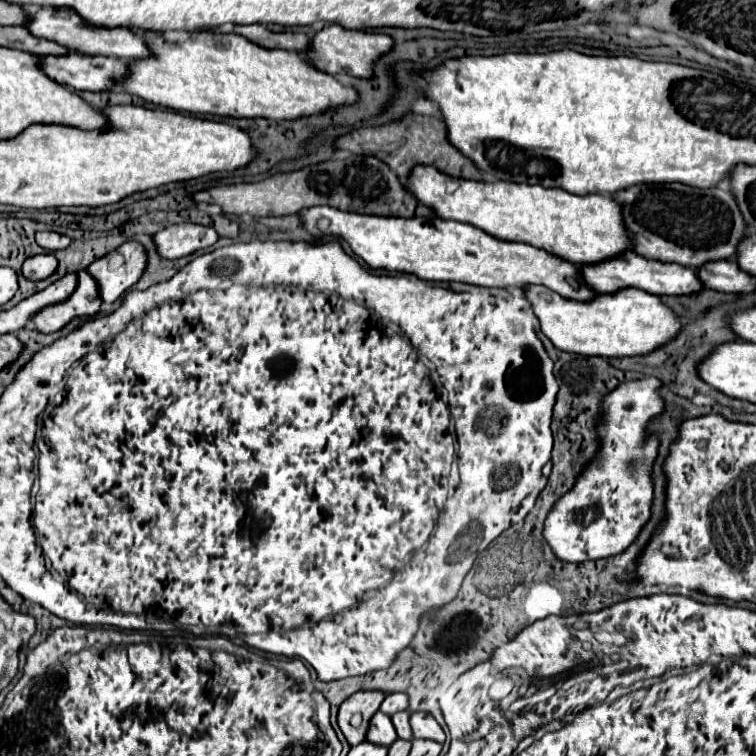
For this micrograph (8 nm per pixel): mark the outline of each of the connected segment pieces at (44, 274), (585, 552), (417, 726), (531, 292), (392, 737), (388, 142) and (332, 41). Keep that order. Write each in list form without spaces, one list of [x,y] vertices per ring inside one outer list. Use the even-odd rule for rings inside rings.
[[[46,253],[46,255],[36,255],[32,259],[28,259],[22,267],[22,273],[26,279],[32,279],[32,281],[42,281],[42,279],[48,279],[58,267],[58,261],[52,253]]]
[[[646,377],[640,381],[626,381],[618,385],[612,393],[608,393],[608,397],[604,397],[602,421],[596,427],[596,433],[600,433],[600,453],[596,455],[598,457],[596,465],[592,465],[588,473],[580,475],[580,481],[576,481],[574,489],[568,491],[554,505],[554,509],[548,513],[544,523],[544,537],[558,557],[572,563],[582,563],[588,559],[606,559],[628,549],[634,543],[634,539],[640,535],[642,527],[652,517],[652,497],[654,497],[652,467],[660,445],[658,437],[650,435],[648,425],[654,417],[662,413],[664,413],[664,399],[658,393],[658,389],[654,389],[654,377]]]
[[[416,711],[416,713],[412,713],[410,723],[412,723],[412,731],[414,731],[416,739],[432,739],[432,741],[444,743],[446,735],[444,735],[442,727],[438,725],[438,721],[430,713]]]
[[[532,287],[528,289],[526,299],[532,303],[534,313],[540,319],[542,333],[556,349],[586,357],[622,359],[648,355],[678,337],[682,331],[680,317],[664,305],[660,297],[640,289],[622,289],[612,295],[598,295],[590,303],[582,303],[564,299],[544,287]]]
[[[378,711],[370,719],[370,729],[368,729],[366,739],[370,743],[378,743],[378,745],[386,745],[386,747],[390,747],[398,739],[396,729],[394,729],[394,725],[392,725],[392,721],[390,721],[390,717],[386,713]]]
[[[406,115],[398,123],[382,125],[382,127],[368,127],[368,129],[356,129],[336,141],[336,149],[346,149],[356,155],[374,155],[380,161],[388,163],[390,169],[400,177],[400,181],[406,181],[412,167],[416,165],[432,165],[440,173],[452,175],[452,177],[466,177],[466,179],[482,179],[480,169],[460,151],[452,145],[448,145],[448,131],[444,121],[436,117],[426,115]],[[462,157],[462,165],[460,165]]]
[[[332,25],[316,33],[308,51],[308,59],[314,65],[320,65],[320,69],[330,75],[350,75],[358,79],[372,79],[376,59],[390,53],[392,47],[394,47],[394,39],[390,35],[348,31],[348,29],[342,29],[340,25]]]

